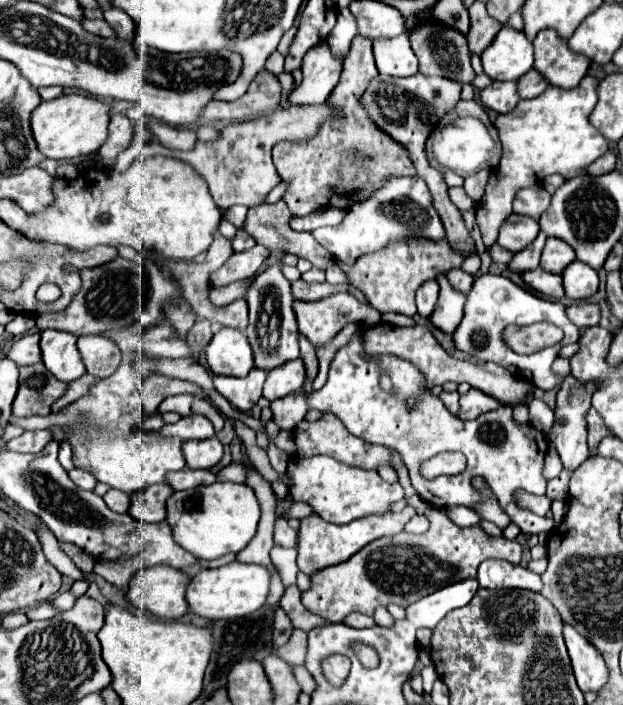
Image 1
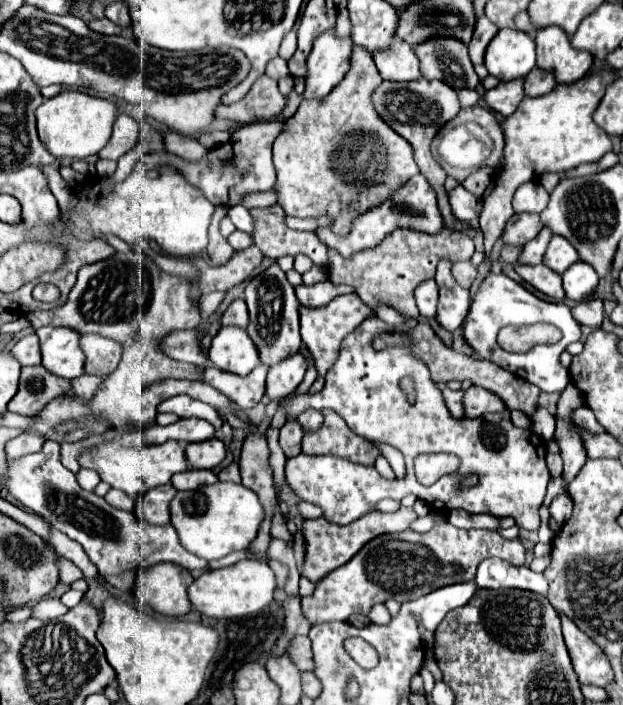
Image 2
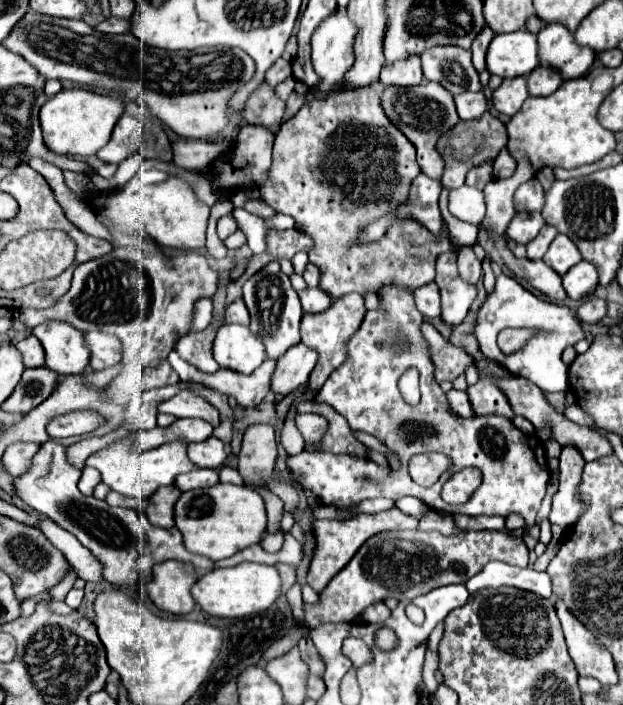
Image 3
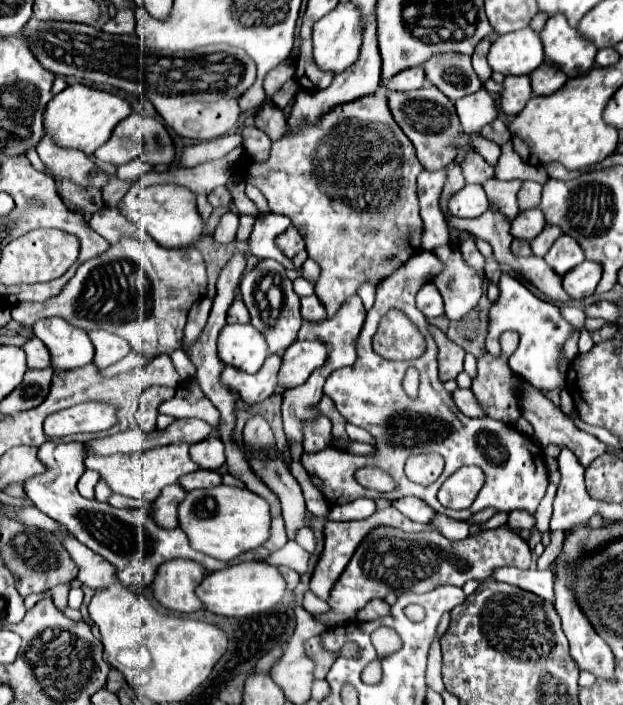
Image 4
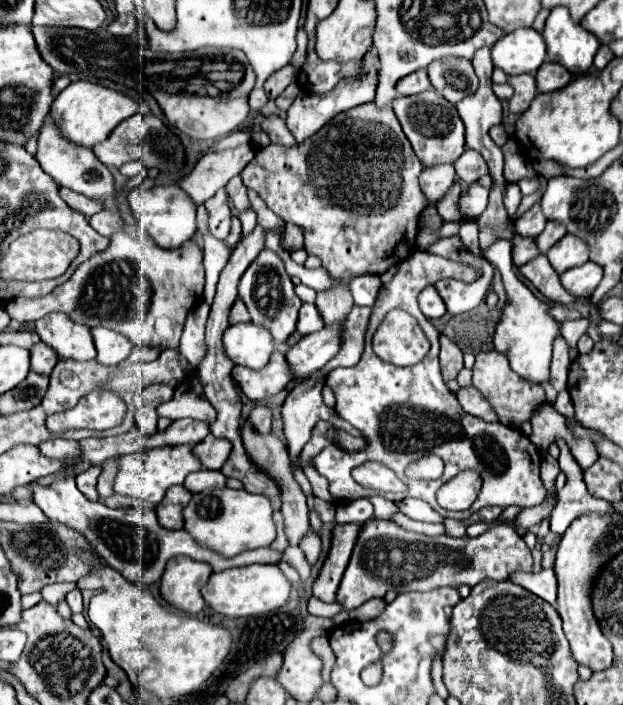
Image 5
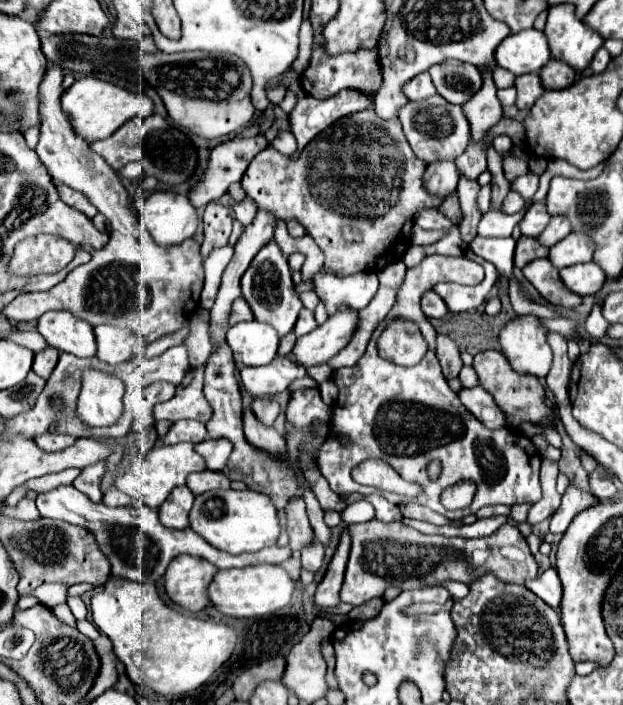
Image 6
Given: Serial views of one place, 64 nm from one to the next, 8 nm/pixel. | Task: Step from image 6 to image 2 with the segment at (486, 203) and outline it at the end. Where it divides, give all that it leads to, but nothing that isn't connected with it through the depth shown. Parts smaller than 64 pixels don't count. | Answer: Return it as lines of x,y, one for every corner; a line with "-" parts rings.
458,186
458,188
450,190
450,206
452,206
454,214
458,216
458,220
474,220
480,216
482,198
474,196
464,186

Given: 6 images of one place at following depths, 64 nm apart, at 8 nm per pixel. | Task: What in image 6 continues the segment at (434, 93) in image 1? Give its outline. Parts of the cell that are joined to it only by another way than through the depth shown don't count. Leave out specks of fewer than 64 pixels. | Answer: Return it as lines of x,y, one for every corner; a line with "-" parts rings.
440,94
430,96
428,100
408,102
404,108
400,108
398,118
402,122
404,134
414,150
414,154
424,160
426,164
432,164
436,160
456,160
470,142
470,124
462,112
460,106
454,106
446,102

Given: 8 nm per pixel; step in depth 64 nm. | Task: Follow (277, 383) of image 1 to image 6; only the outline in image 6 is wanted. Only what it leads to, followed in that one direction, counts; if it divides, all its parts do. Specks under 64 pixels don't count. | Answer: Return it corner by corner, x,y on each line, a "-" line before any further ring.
348,308
346,312
334,314
326,324
322,324
314,332
300,336
292,350
296,364
308,370
316,364
328,362
350,342
352,332
356,330
356,322
356,310

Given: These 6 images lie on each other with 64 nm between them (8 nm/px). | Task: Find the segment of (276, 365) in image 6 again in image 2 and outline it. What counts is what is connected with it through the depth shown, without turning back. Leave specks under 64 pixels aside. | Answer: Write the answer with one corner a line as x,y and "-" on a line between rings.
256,366
248,376
238,376
230,372
222,372
216,368
206,368
204,382
220,390
230,402
238,404
242,410
254,408
266,390
266,372
268,366

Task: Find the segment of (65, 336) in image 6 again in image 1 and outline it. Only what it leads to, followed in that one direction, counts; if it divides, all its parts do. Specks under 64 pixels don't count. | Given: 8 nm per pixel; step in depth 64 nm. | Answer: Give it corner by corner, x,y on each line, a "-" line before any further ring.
44,330
40,340
42,362
58,380
66,384
86,374
86,368
80,362
76,340
78,338
74,334
60,332
60,330

